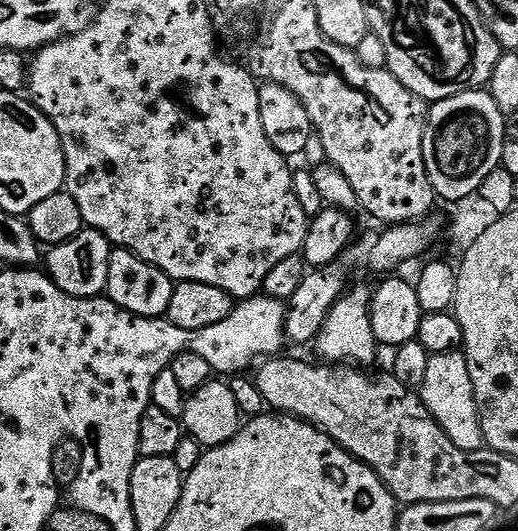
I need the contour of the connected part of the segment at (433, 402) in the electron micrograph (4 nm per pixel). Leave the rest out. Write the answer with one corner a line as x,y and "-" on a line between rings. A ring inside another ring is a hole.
463,351
431,356
427,375
418,393
430,416
460,450
478,450
485,445
482,424
479,422
478,403
475,402
472,378
468,373
467,358

